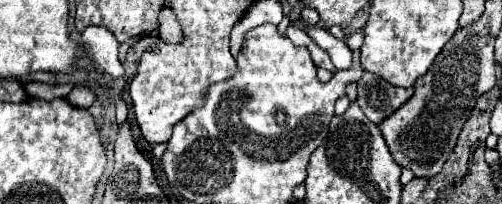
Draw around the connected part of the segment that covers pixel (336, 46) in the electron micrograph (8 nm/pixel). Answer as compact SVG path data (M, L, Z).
M302 23L302 29L314 39L316 45L320 45L324 51L328 51L332 63L336 65L336 69L350 69L352 67L352 51L348 49L348 45L336 37L332 37L326 29L320 29L318 25L310 25L310 23Z

